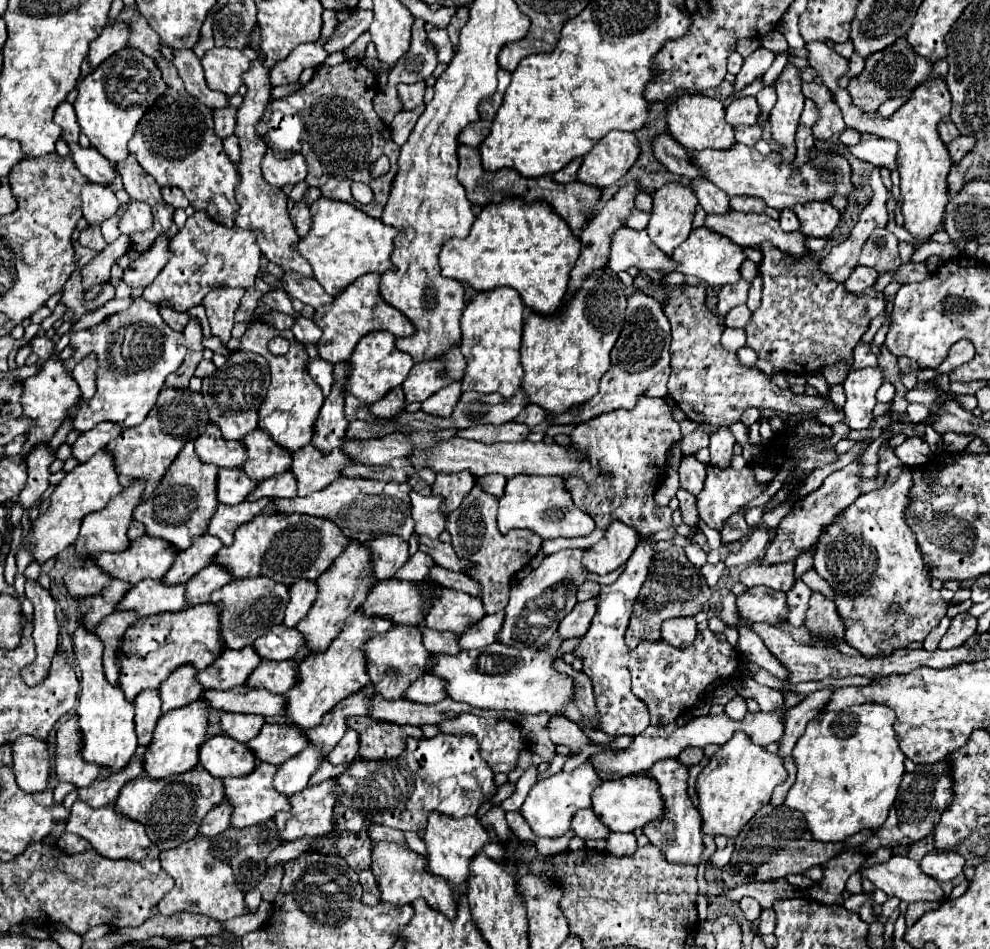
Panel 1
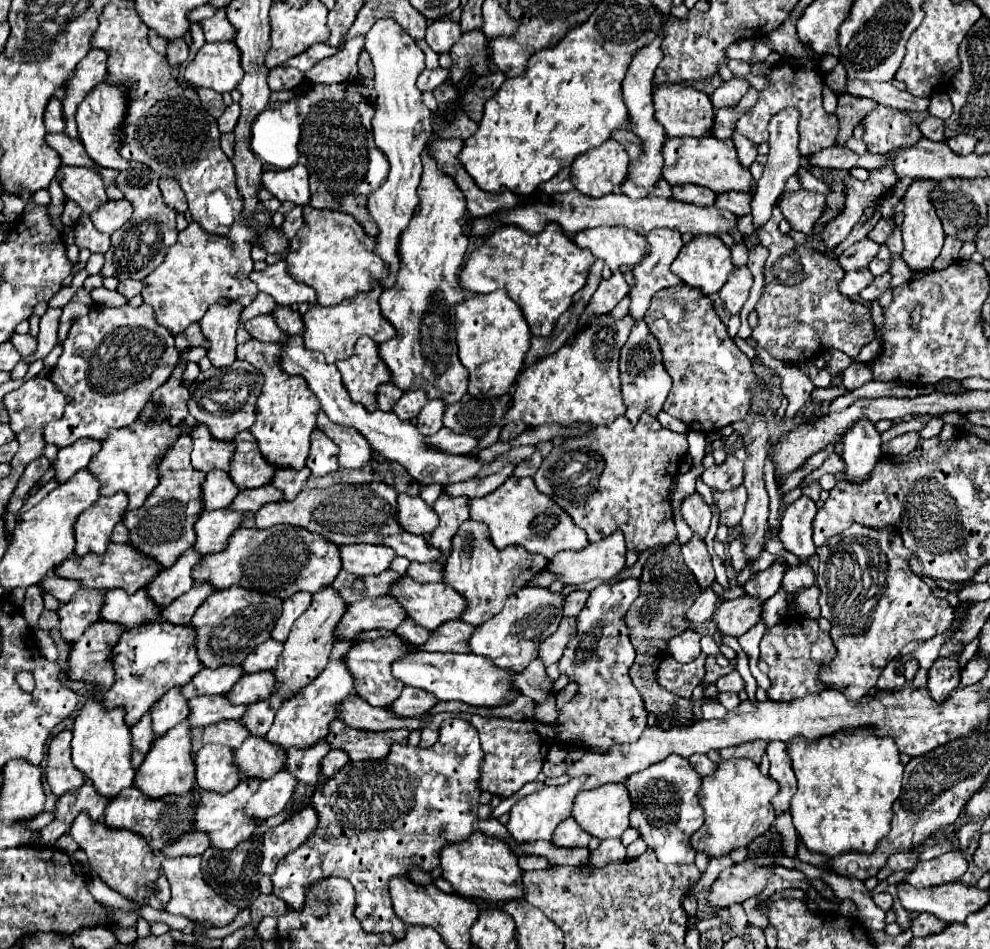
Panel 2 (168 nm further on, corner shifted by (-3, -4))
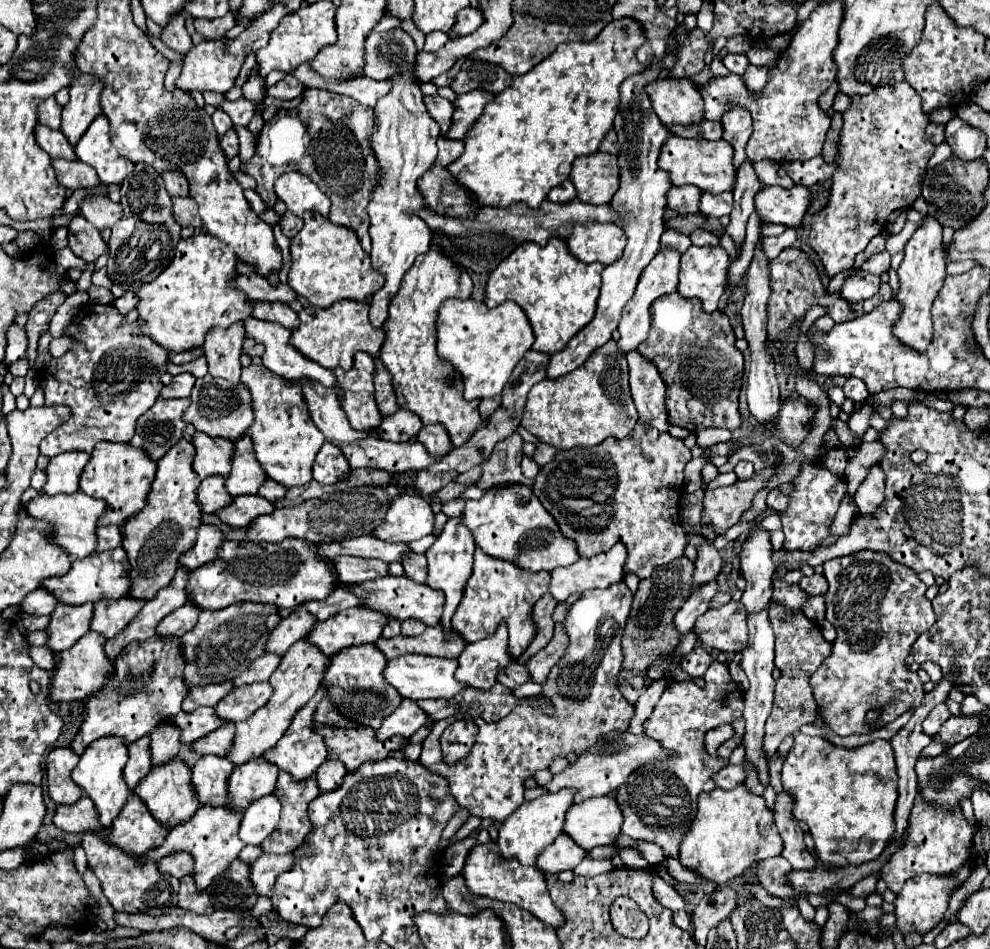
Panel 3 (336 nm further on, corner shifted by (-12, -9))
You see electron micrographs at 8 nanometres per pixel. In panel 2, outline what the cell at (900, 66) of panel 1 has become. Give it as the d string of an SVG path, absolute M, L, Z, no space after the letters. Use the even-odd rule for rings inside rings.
M842 94L838 96L838 108L836 108L836 118L840 124L840 130L836 134L836 144L844 146L848 138L852 138L852 130L860 122L860 114L868 114L876 102L868 98L856 98L852 94Z

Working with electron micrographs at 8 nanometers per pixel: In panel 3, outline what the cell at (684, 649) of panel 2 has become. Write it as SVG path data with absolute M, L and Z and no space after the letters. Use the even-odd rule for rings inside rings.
M697 643L695 649L683 659L681 667L683 667L691 677L703 677L705 671L709 669L711 661L713 661L713 657L701 647L701 643Z

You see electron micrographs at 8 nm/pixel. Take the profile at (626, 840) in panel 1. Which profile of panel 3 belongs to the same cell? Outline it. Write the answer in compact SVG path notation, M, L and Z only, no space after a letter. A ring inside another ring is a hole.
M585 857L579 867L575 869L575 875L583 875L583 877L595 877L595 875L601 875L601 873L609 873L613 871L615 865L611 859L589 859Z

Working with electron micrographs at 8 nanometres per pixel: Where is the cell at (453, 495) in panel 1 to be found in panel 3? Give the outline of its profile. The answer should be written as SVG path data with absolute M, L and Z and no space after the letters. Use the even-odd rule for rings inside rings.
M451 517L447 519L441 535L437 537L437 541L427 549L427 561L429 561L429 577L427 577L427 585L433 589L441 589L445 593L445 611L441 617L441 625L445 627L445 631L449 631L451 627L451 617L461 601L463 595L463 587L471 575L471 567L473 567L473 551L475 551L475 543L473 543L473 533L463 525L463 521L459 517Z

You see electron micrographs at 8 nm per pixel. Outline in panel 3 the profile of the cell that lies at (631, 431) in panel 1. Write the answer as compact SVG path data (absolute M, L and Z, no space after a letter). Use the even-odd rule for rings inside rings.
M637 425L625 439L605 439L591 449L573 447L573 451L559 451L551 463L541 467L533 481L533 491L555 517L563 535L579 545L579 551L583 549L583 529L589 531L589 535L593 533L595 541L619 539L629 551L625 573L635 573L639 579L645 579L655 567L667 565L683 555L687 537L679 523L679 501L683 493L683 469L689 459L691 451L681 439L653 427Z

